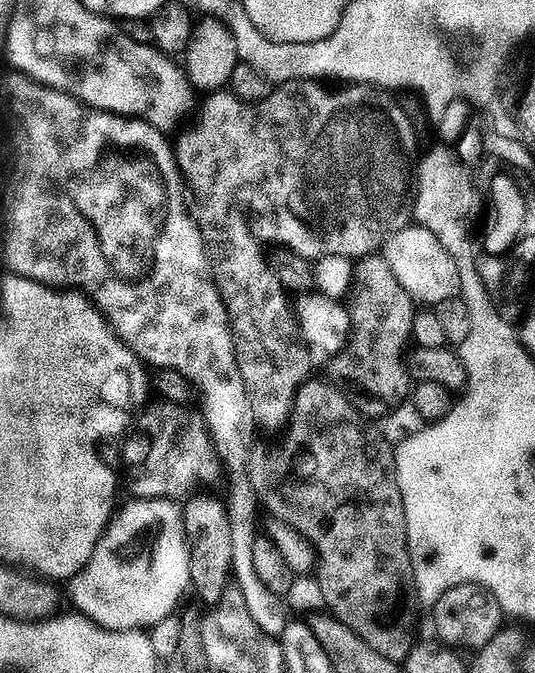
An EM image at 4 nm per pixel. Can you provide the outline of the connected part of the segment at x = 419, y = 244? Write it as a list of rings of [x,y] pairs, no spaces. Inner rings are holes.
[[[409,226],[398,230],[384,241],[382,255],[390,262],[394,278],[412,296],[413,301],[424,306],[435,306],[446,298],[460,295],[460,267],[455,258],[448,253],[446,246],[428,228]]]

